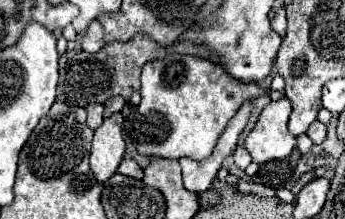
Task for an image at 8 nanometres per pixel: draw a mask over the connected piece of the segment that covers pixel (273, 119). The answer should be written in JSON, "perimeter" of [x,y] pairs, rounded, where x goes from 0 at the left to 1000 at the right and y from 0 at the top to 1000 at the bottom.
{"perimeter":[[[817,447],[806,466],[783,466],[736,594],[719,612],[707,676],[725,694],[742,749],[765,749],[783,731],[817,731],[841,712],[858,667],[852,621],[835,603],[835,539],[841,539],[841,457]]]}

